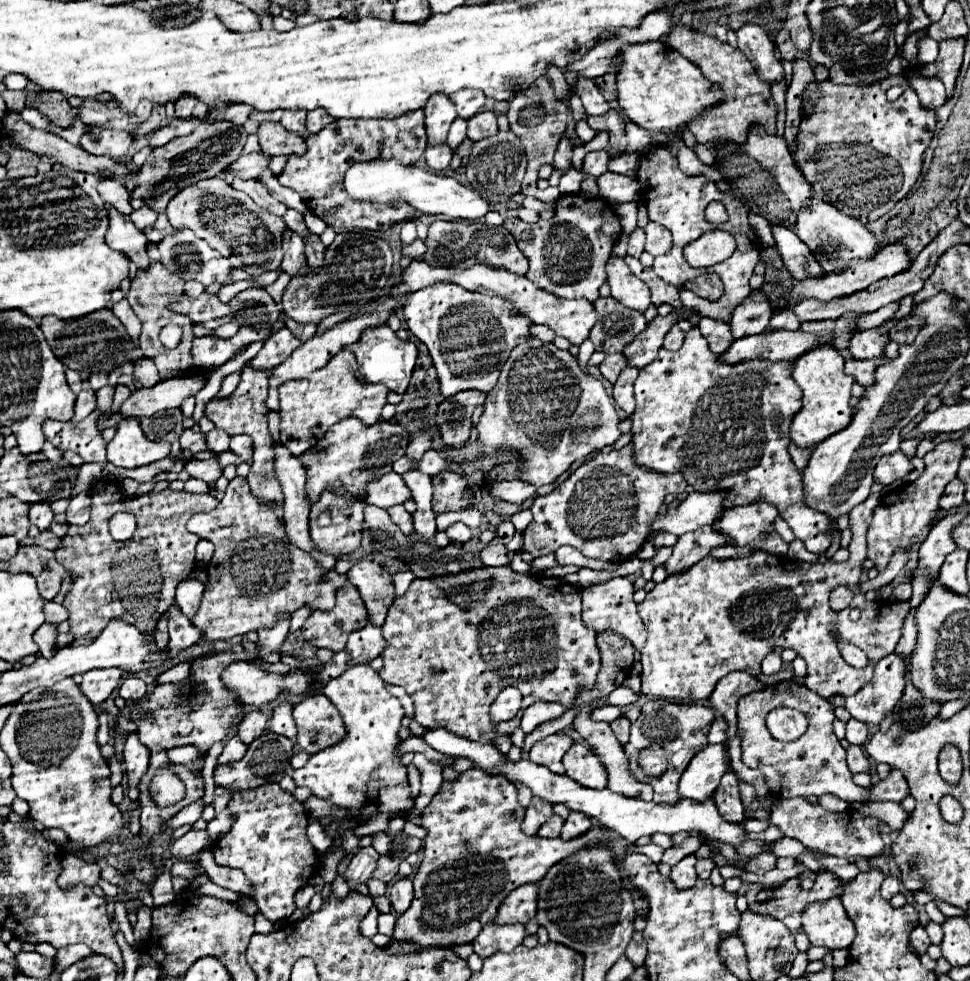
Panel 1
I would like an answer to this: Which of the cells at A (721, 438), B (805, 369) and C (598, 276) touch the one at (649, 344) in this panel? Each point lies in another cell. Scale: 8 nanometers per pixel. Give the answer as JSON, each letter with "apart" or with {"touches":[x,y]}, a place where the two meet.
{"A":{"touches":[652,360]},"B":"apart","C":"apart"}

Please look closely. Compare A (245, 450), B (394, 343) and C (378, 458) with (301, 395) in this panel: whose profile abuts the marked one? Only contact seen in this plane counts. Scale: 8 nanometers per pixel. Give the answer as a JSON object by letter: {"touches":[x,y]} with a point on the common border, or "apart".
{"A":"apart","B":{"touches":[360,373]},"C":{"touches":[337,422]}}

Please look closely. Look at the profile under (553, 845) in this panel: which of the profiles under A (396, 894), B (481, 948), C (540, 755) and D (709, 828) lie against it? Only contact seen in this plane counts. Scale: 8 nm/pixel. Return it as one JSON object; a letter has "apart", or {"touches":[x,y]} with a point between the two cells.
{"A":{"touches":[411,901]},"B":{"touches":[481,930]},"C":"apart","D":{"touches":[506,778]}}

